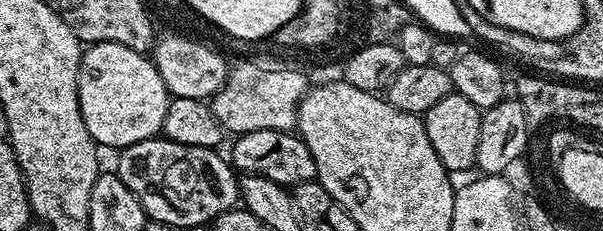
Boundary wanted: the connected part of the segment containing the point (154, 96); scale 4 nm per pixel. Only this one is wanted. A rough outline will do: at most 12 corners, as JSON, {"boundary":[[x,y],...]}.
{"boundary":[[93,43],[78,101],[92,140],[163,132],[170,96],[145,52]]}

